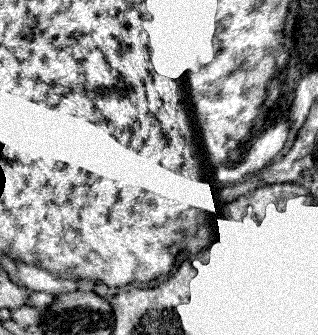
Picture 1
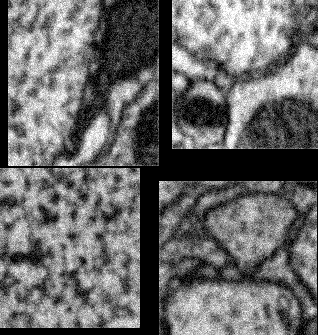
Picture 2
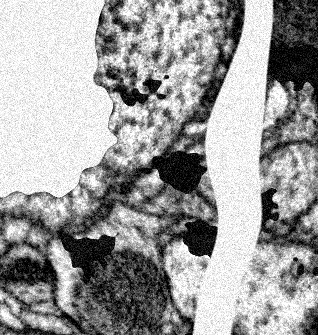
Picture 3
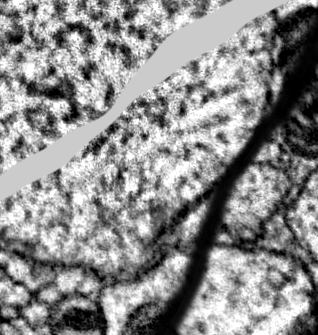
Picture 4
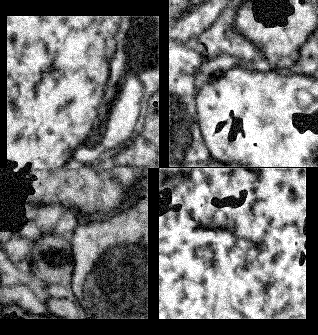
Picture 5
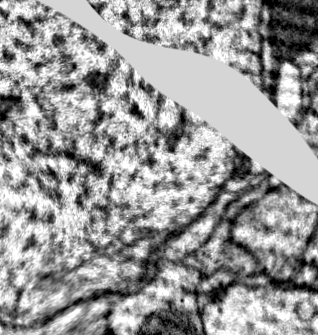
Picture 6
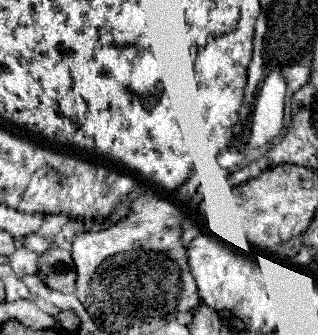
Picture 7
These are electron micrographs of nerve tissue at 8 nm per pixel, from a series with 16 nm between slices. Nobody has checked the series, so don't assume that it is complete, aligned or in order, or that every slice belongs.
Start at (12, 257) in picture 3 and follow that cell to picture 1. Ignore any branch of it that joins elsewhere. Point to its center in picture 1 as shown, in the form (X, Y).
(79, 320)

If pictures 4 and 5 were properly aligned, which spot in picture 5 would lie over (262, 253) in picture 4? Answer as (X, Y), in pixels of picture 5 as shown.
(294, 76)

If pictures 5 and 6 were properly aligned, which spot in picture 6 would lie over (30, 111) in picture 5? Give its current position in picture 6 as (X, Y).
(168, 164)

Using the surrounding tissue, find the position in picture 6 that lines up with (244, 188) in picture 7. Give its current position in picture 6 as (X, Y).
(251, 208)

